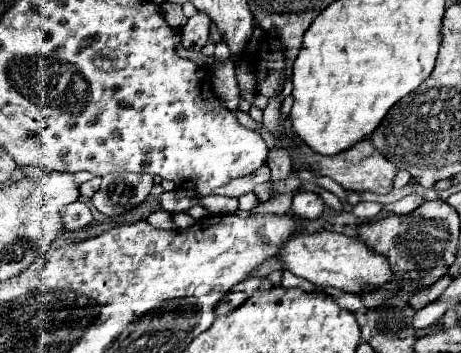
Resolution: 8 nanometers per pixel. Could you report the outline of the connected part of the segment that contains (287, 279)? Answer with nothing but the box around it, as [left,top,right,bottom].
[281,270,315,292]

